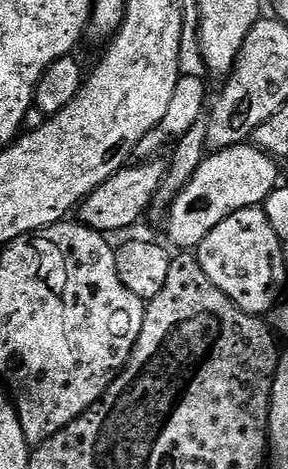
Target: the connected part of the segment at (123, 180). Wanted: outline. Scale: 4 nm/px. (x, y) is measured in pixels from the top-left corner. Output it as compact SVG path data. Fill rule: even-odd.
M142 160L137 163L139 166L127 165L108 180L104 180L104 184L100 184L100 188L89 194L78 207L77 221L107 236L113 236L117 230L126 230L129 226L136 225L145 216L146 209L155 205L158 189L166 178L167 163L158 161Z

